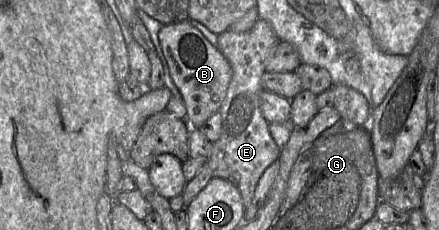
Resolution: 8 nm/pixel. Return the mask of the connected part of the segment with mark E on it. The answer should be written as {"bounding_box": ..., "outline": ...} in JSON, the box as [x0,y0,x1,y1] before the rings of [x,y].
{"bounding_box":[206,18,281,208],"outline":[[[260,18],[247,32],[226,30],[218,35],[216,47],[230,64],[232,77],[219,110],[221,135],[213,142],[206,164],[211,169],[213,177],[226,179],[238,188],[244,208],[250,205],[263,172],[278,160],[281,151],[272,138],[269,122],[265,120],[260,109],[262,76],[265,73],[266,60],[278,42],[271,26]]]}

